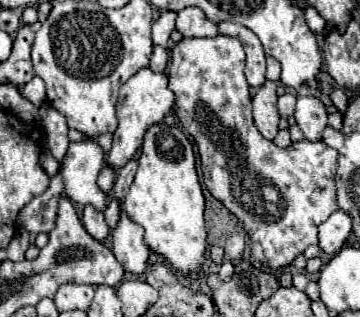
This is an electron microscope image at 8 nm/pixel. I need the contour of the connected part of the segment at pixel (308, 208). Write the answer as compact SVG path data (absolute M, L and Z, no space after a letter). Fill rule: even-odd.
M236 37L182 39L168 59L168 87L176 95L174 113L196 141L208 191L242 221L254 249L258 249L254 257L268 269L280 269L290 265L308 245L318 243L318 225L338 209L334 181L338 153L324 141L304 139L282 149L264 139L252 121L244 59L244 47Z

